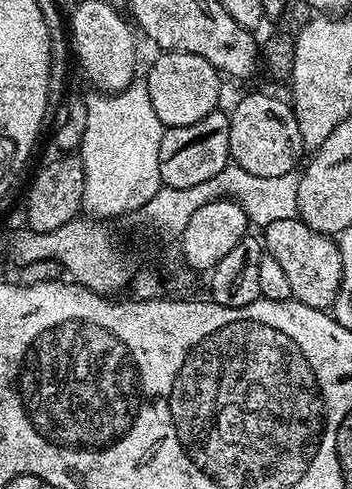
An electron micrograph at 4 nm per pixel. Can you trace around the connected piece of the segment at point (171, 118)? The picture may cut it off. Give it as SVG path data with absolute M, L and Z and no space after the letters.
M161 51L149 65L149 74L143 77L147 87L147 95L151 95L151 107L155 107L155 115L159 115L161 124L174 129L187 127L187 123L199 123L203 115L214 112L218 108L217 100L221 97L222 74L199 55Z

